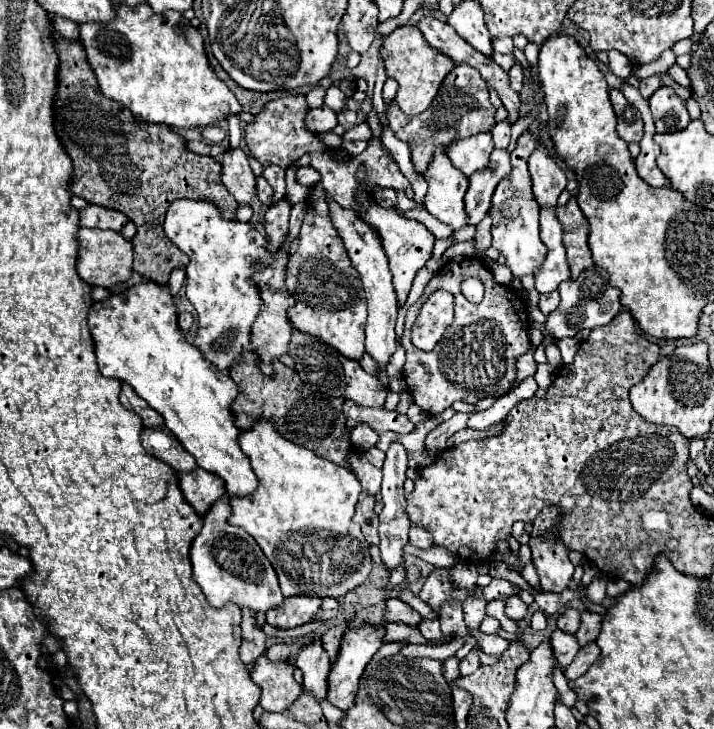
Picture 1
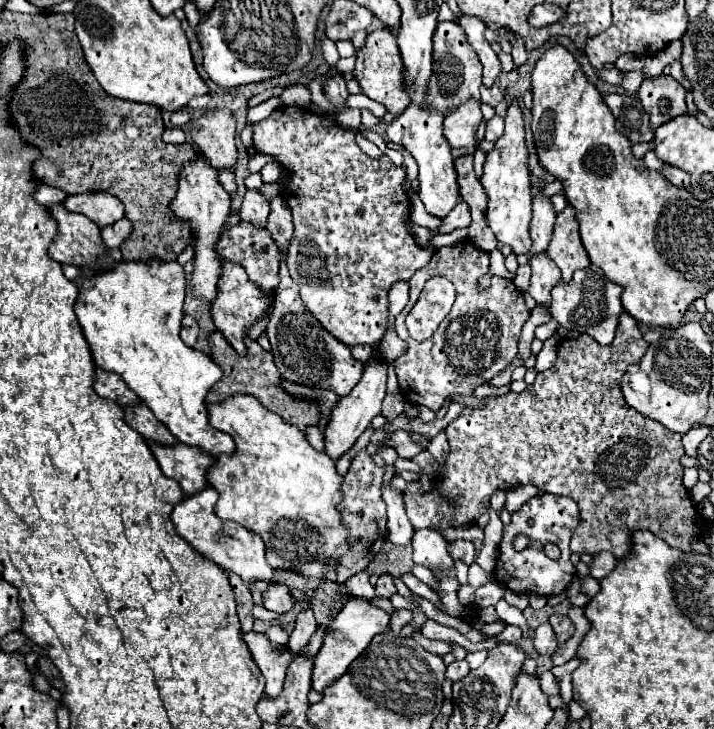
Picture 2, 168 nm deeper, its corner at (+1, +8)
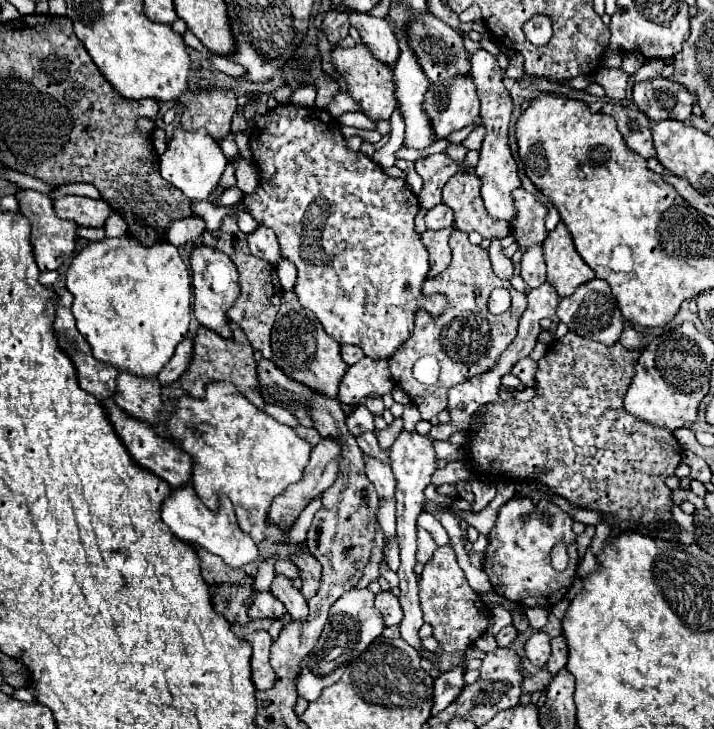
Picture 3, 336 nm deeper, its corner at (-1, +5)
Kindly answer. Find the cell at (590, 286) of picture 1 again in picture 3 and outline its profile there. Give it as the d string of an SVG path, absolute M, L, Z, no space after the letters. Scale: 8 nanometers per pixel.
M595 278L591 282L585 282L583 288L575 290L575 294L571 294L567 298L561 298L559 308L557 308L557 316L577 336L591 338L591 340L597 340L597 342L609 344L609 346L619 340L619 336L623 332L623 322L625 322L619 306L615 304L611 288L607 286L605 280L599 280L599 278Z

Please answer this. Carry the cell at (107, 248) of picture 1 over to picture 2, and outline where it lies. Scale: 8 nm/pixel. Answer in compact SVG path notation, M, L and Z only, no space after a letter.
M63 205L49 207L59 221L59 235L49 247L51 259L75 267L95 265L107 257L107 247L101 239L101 229L85 215L67 211Z

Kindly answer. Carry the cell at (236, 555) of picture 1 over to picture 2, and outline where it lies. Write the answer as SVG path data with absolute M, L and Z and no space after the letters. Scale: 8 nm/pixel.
M209 487L201 493L195 493L191 497L185 497L183 503L179 503L173 513L171 513L171 521L177 529L177 533L197 551L201 553L201 557L213 561L215 565L219 565L221 569L225 569L227 573L235 573L239 575L243 581L253 583L253 581L273 581L273 569L265 559L265 545L261 541L261 537L249 533L249 529L245 529L243 525L237 525L233 521L223 521L215 515L213 507L219 499L219 493Z

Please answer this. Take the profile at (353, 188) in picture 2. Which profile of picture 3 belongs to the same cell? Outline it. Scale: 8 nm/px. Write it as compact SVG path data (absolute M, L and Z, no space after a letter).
M279 104L273 110L269 110L267 114L257 114L255 116L255 126L249 134L249 148L253 154L253 162L259 170L259 186L253 194L245 194L245 210L263 226L271 228L279 240L281 246L281 254L283 258L287 258L291 264L295 264L299 276L297 276L297 284L295 284L295 294L301 302L303 308L311 310L317 320L323 324L323 330L335 338L339 344L355 344L359 346L365 356L369 356L371 360L383 360L383 358L391 358L393 352L405 344L405 340L411 336L413 326L415 326L415 312L417 310L425 310L433 316L441 314L445 308L445 296L443 294L433 294L433 296L423 296L421 286L423 280L427 278L427 268L429 268L429 256L425 246L421 244L421 238L415 234L413 230L413 218L419 212L419 200L417 196L411 192L411 188L407 186L405 180L395 180L389 178L383 168L379 164L375 164L369 156L361 154L361 152L351 152L345 146L345 138L339 130L339 122L321 108L303 108L303 106L291 106L291 104Z

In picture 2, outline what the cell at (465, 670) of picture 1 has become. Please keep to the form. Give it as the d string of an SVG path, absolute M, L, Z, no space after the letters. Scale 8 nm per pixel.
M461 659L461 661L453 661L453 663L447 667L445 677L451 679L451 681L459 681L459 679L463 679L467 673L469 673L469 663L467 663L467 659Z

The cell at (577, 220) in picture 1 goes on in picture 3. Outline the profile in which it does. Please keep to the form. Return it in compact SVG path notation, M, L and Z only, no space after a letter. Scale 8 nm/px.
M561 222L543 242L543 256L547 264L547 282L555 288L559 298L571 296L581 284L595 278L595 272L581 260L571 234Z

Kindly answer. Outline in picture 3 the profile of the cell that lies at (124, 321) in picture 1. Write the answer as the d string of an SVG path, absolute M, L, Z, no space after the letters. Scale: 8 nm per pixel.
M129 234L89 242L77 252L71 266L67 268L65 284L73 294L71 312L75 316L77 328L91 344L93 356L111 364L119 372L157 376L175 354L177 345L187 336L191 320L191 278L177 248L169 242L145 248L145 244L131 240Z

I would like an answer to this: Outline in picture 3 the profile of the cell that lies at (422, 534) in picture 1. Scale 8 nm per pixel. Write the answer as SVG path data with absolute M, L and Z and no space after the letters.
M365 454L365 460L367 460L367 478L371 480L371 484L379 492L379 496L393 496L395 478L391 472L391 466L373 456L367 456L367 454Z

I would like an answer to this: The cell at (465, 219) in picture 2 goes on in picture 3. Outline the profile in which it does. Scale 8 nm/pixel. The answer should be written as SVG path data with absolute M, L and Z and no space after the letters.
M445 228L441 232L427 230L421 236L421 242L423 242L423 246L429 252L429 272L427 272L427 278L437 276L439 272L443 272L449 266L449 262L451 262L451 248L449 248L451 232L453 232L453 228Z

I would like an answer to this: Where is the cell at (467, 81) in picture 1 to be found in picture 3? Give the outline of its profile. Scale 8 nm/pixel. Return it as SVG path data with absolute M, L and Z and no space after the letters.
M419 12L419 16L407 24L407 42L411 42L411 50L415 52L429 82L449 82L457 74L467 74L471 70L471 54L465 50L463 38L431 12Z

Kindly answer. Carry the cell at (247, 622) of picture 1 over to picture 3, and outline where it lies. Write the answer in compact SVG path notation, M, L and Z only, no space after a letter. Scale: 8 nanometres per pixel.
M195 548L197 556L201 556L201 574L203 574L203 580L209 584L213 582L239 582L243 580L243 570L239 568L227 568L227 564L223 564L223 560L219 560L217 556L213 554L207 554L203 548Z

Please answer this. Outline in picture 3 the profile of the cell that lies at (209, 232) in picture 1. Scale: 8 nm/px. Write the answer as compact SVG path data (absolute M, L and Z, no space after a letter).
M177 126L173 130L173 136L167 142L165 154L159 158L159 174L163 180L179 188L187 198L195 200L209 200L213 190L217 188L221 174L227 166L227 158L223 156L219 144L207 136L203 130L185 130L183 126Z

